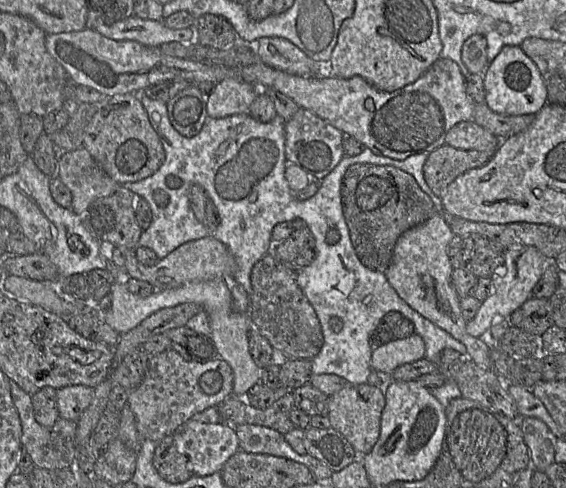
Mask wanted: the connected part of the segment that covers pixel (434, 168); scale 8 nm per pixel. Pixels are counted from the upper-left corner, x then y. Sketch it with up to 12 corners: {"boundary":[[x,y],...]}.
{"boundary":[[444,144],[429,154],[425,181],[441,197],[459,175],[495,152]]}

